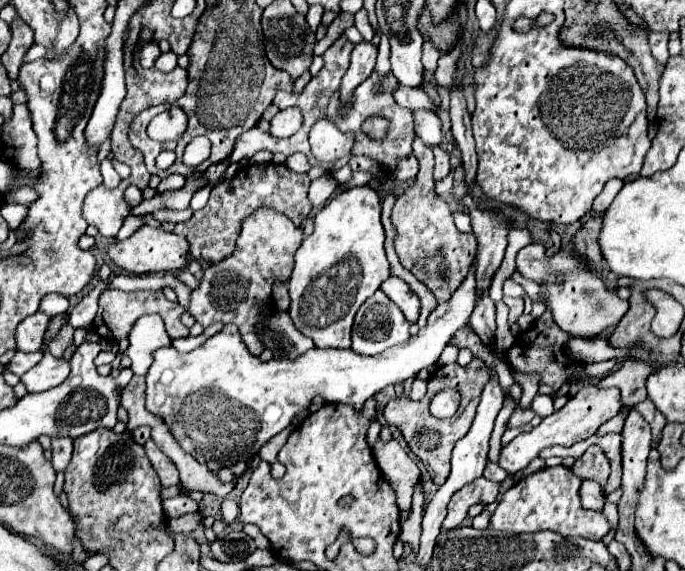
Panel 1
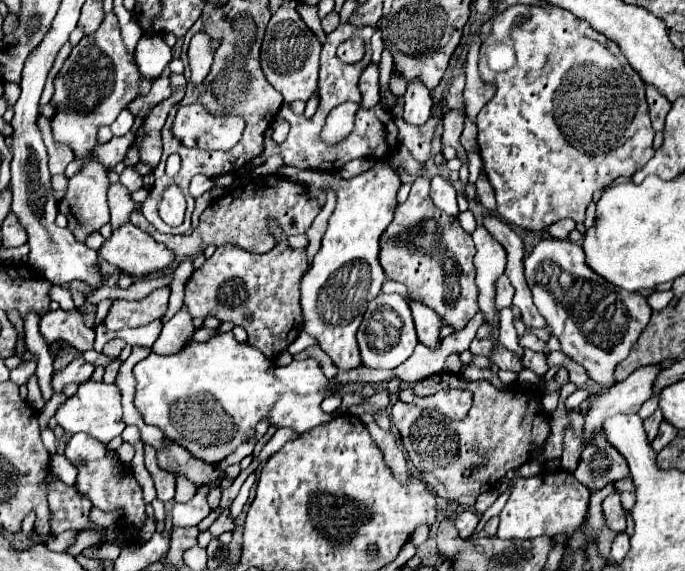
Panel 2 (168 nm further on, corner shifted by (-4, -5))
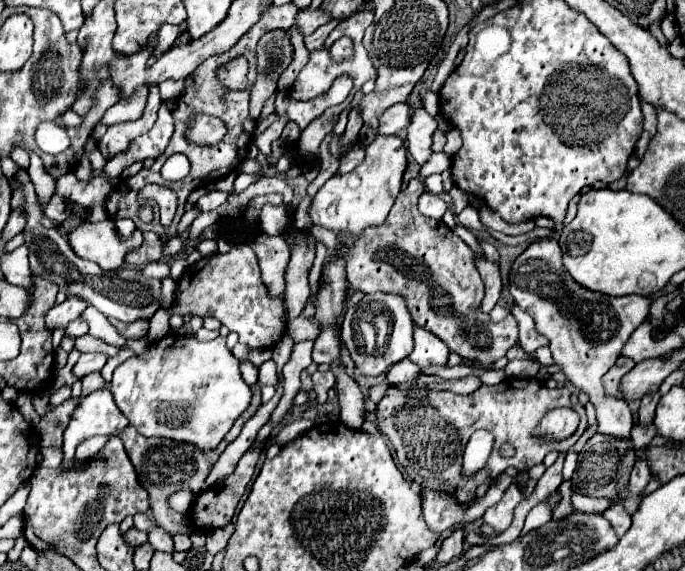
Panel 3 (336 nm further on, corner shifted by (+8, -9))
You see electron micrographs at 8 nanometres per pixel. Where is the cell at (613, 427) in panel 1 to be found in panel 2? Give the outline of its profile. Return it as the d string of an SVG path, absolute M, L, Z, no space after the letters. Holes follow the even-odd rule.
M660 392L653 395L649 400L647 400L640 408L638 414L642 419L648 418L652 415L656 409L658 409L658 403L660 399Z

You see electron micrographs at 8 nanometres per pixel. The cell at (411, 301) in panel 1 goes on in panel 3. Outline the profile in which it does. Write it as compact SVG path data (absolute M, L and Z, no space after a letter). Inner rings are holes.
M414 326L414 350L408 356L408 360L418 364L420 368L426 368L436 364L446 364L448 352L450 352L448 346L444 346L440 338L436 338L434 334L428 334L428 330L420 326Z

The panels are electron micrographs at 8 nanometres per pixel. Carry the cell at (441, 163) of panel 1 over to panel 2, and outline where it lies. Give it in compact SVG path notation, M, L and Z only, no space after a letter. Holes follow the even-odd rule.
M434 176L434 178L432 178L430 198L432 198L434 206L440 208L442 212L448 212L450 216L458 216L456 192L454 192L452 184L450 184L446 178L442 178L442 176Z

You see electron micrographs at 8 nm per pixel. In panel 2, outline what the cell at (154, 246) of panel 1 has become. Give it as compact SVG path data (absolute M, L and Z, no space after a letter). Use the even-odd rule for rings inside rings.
M130 222L112 230L112 236L100 246L98 254L108 264L136 278L162 272L174 260L174 252Z

